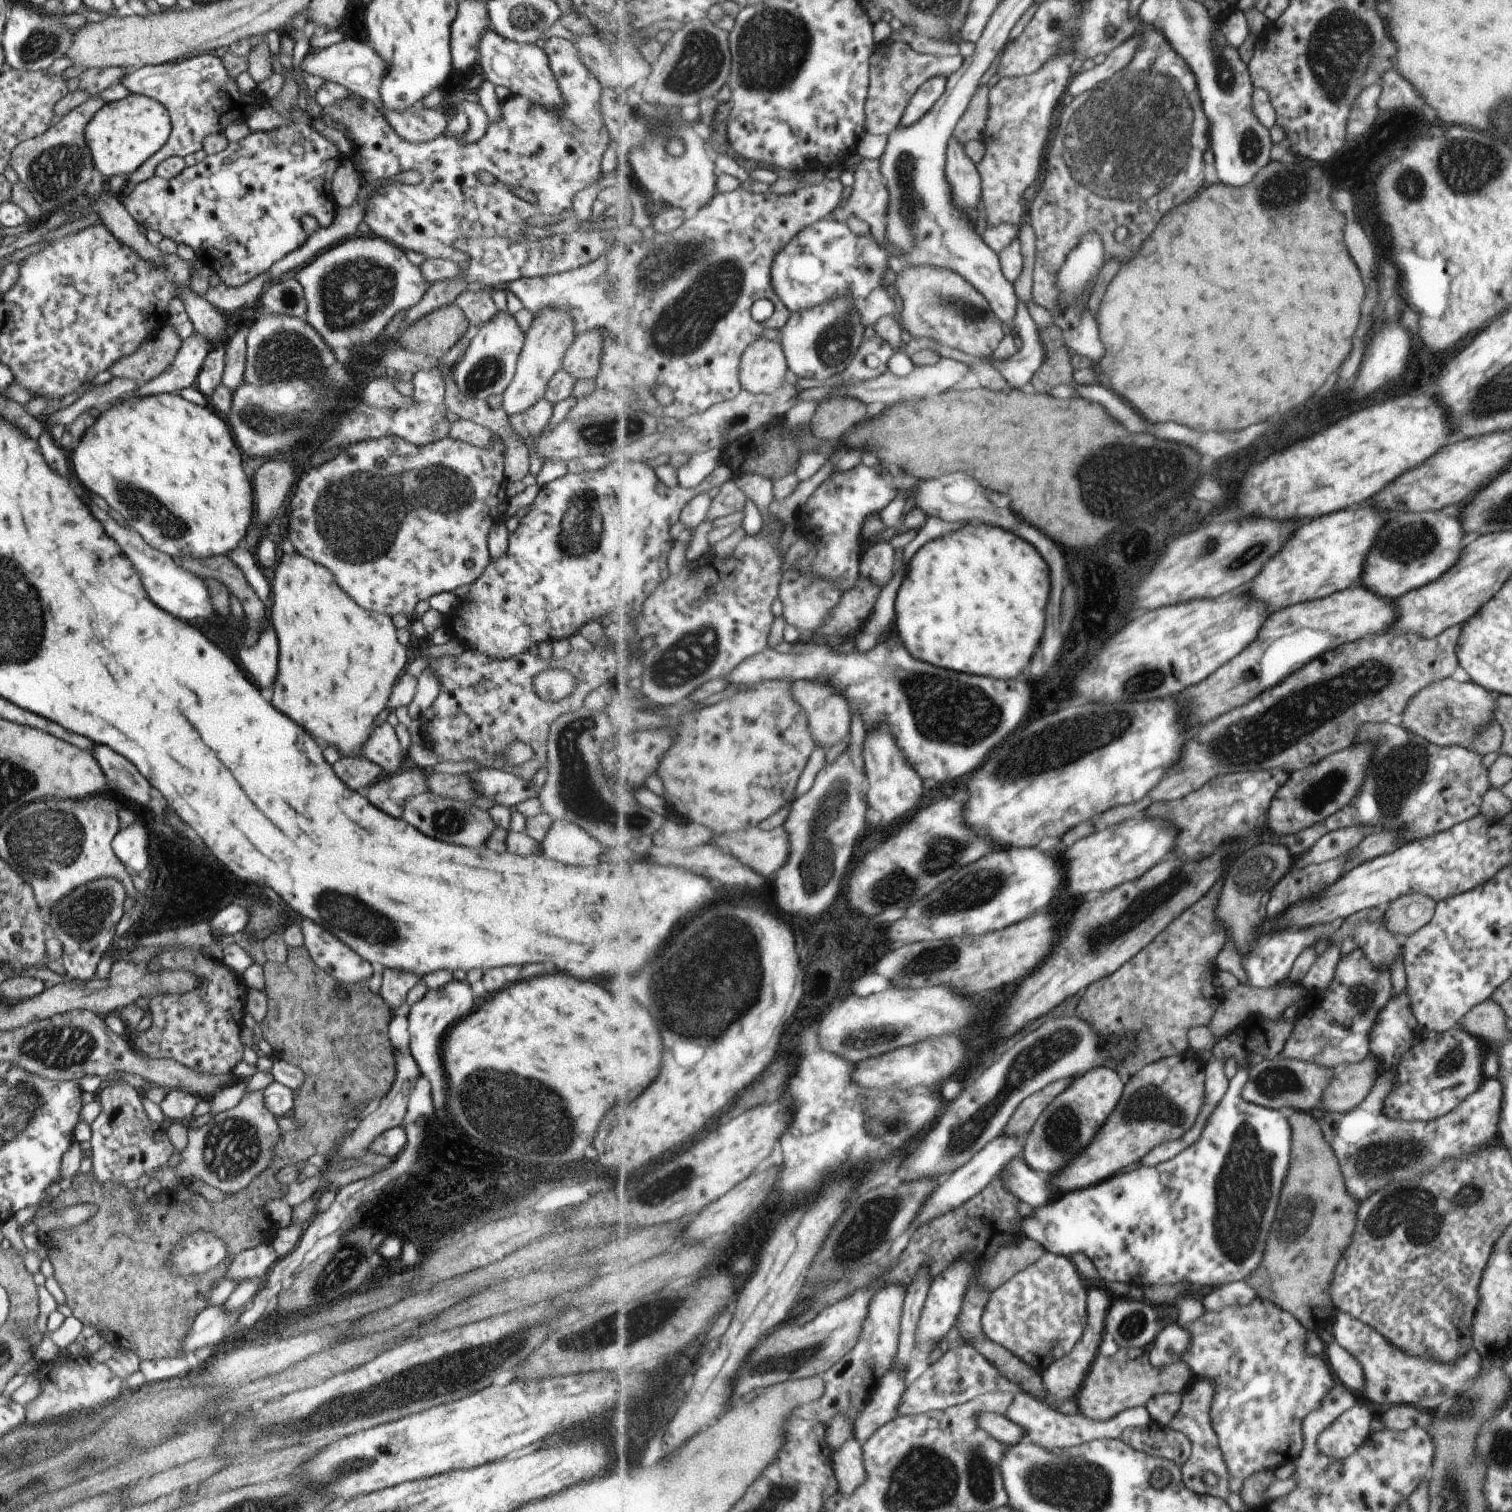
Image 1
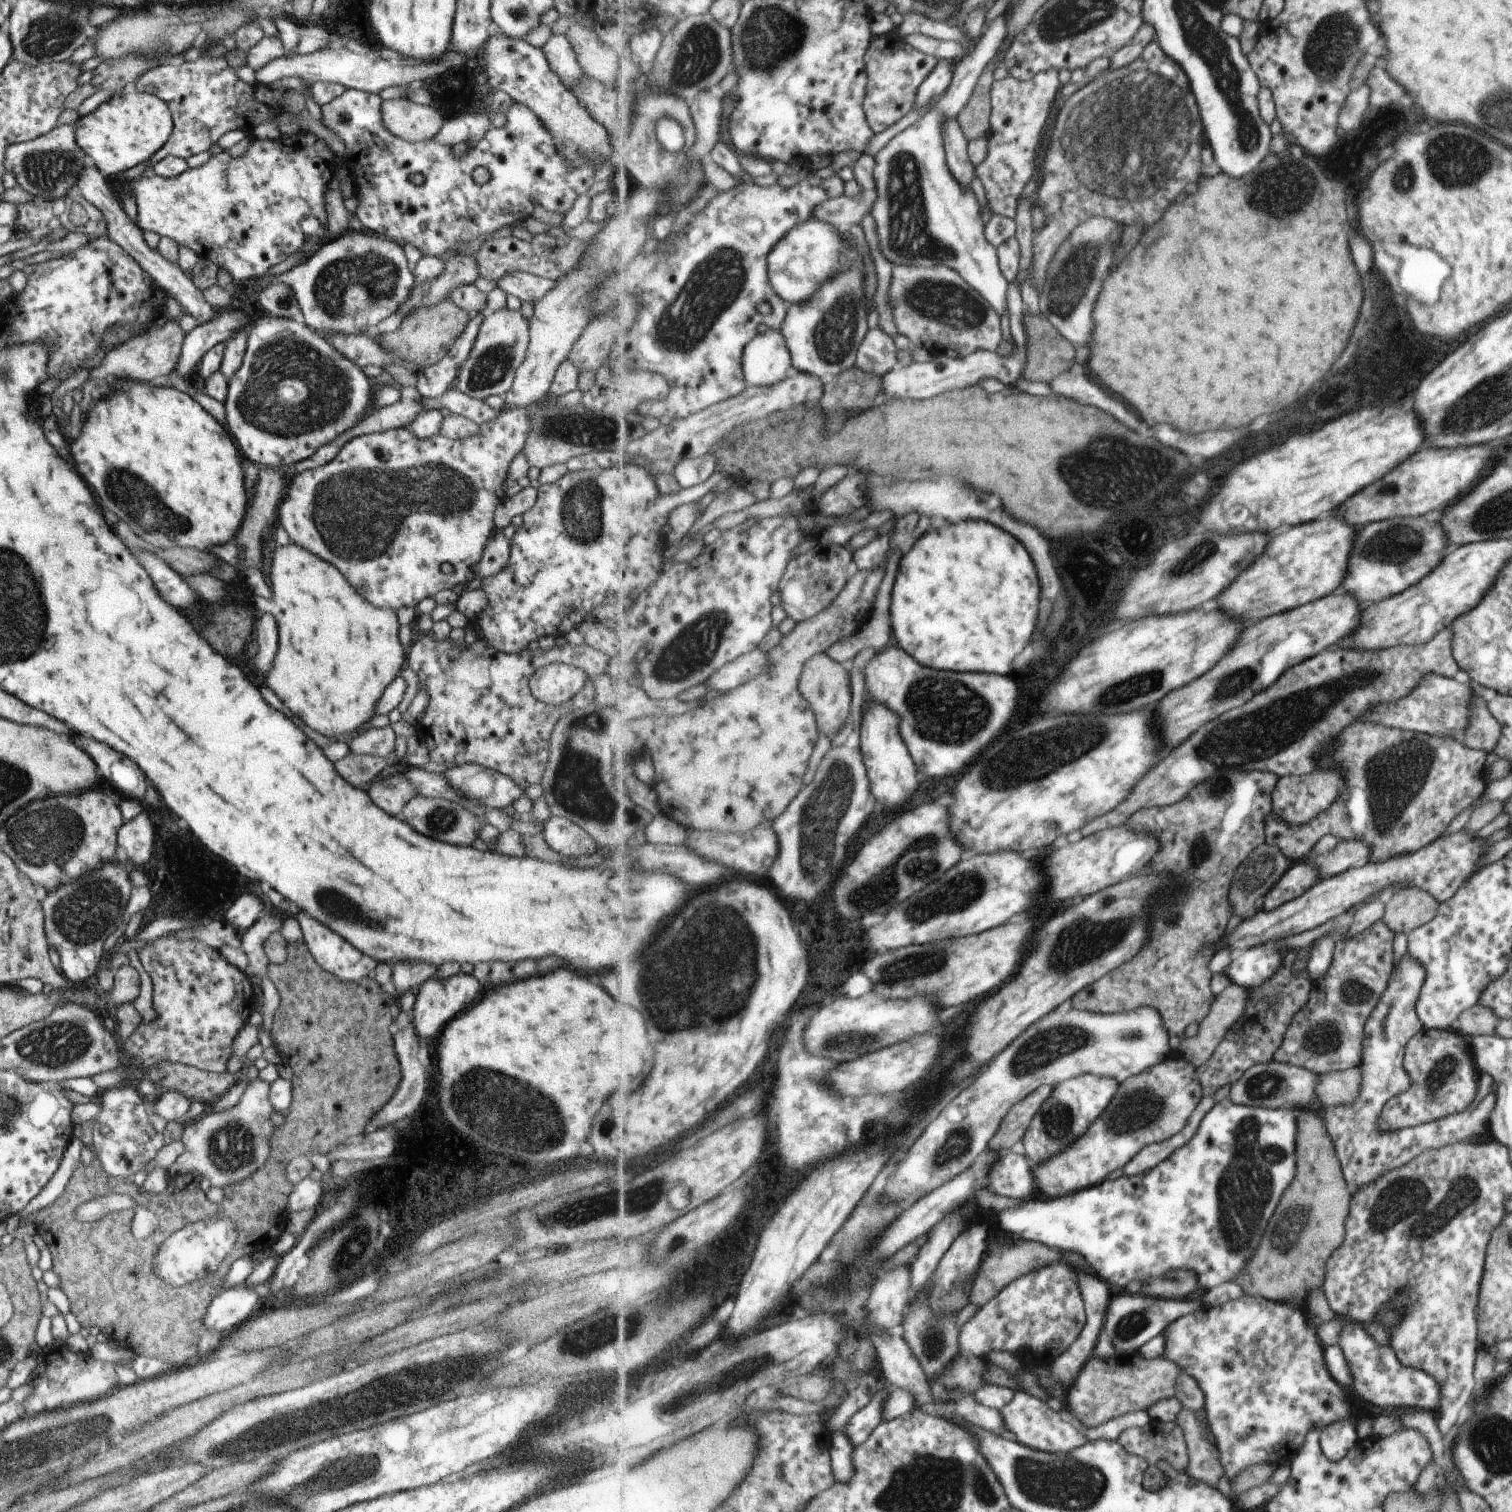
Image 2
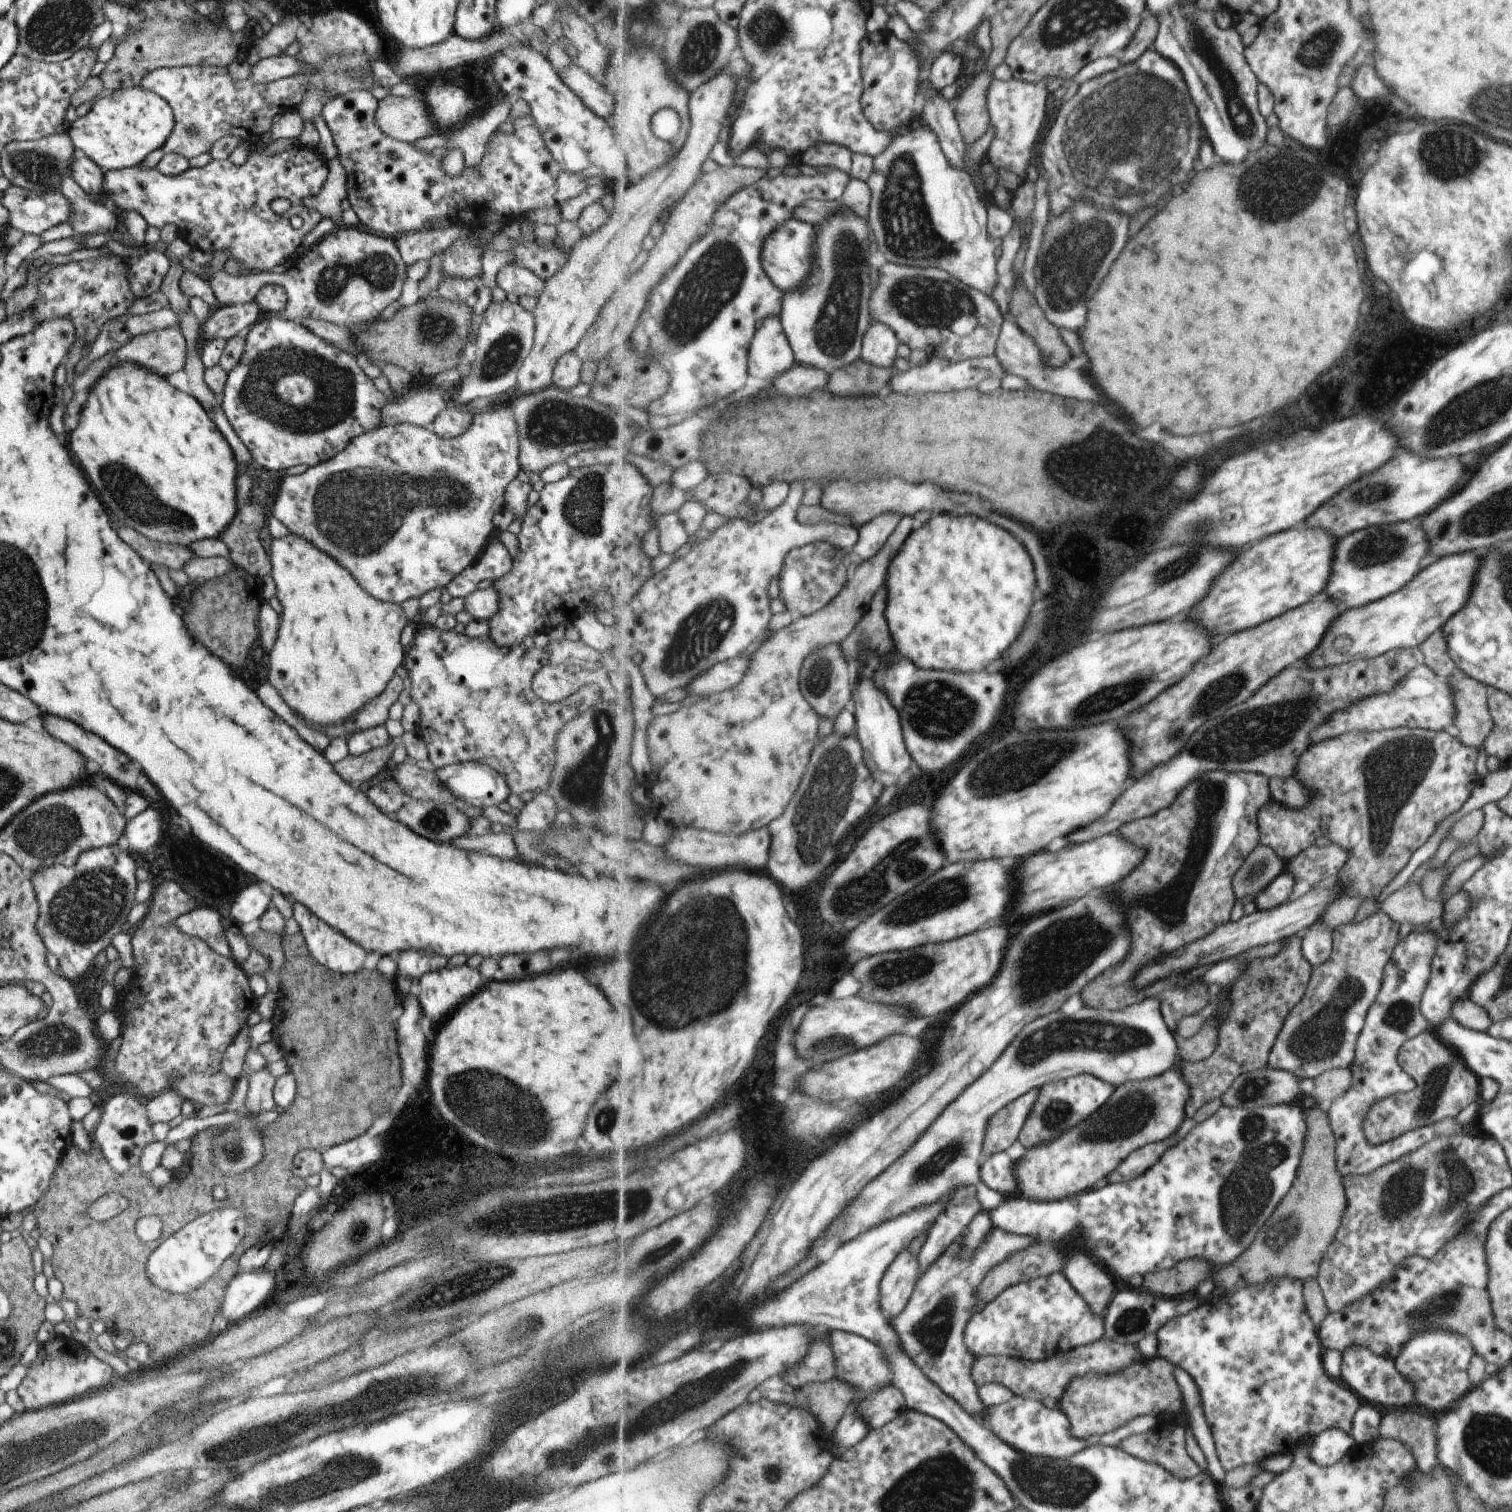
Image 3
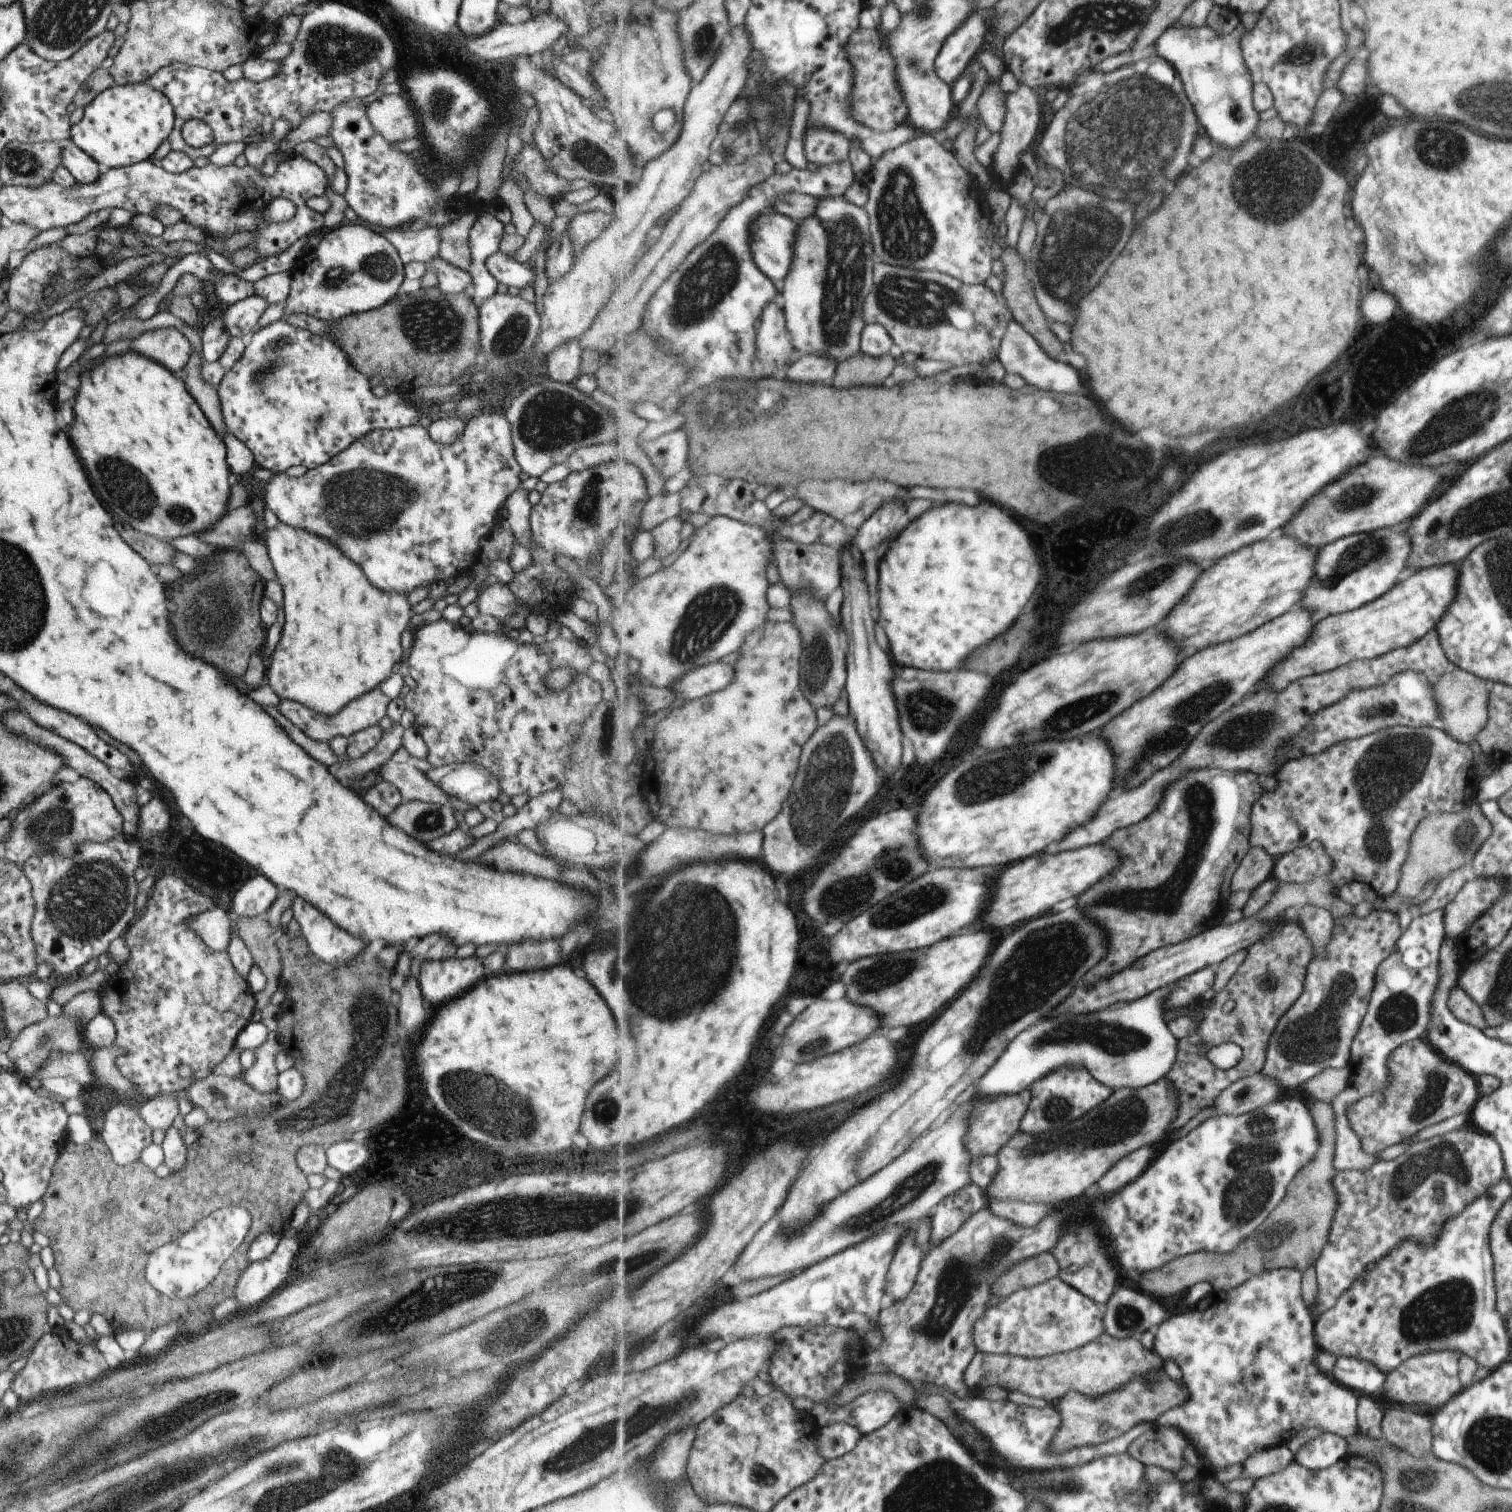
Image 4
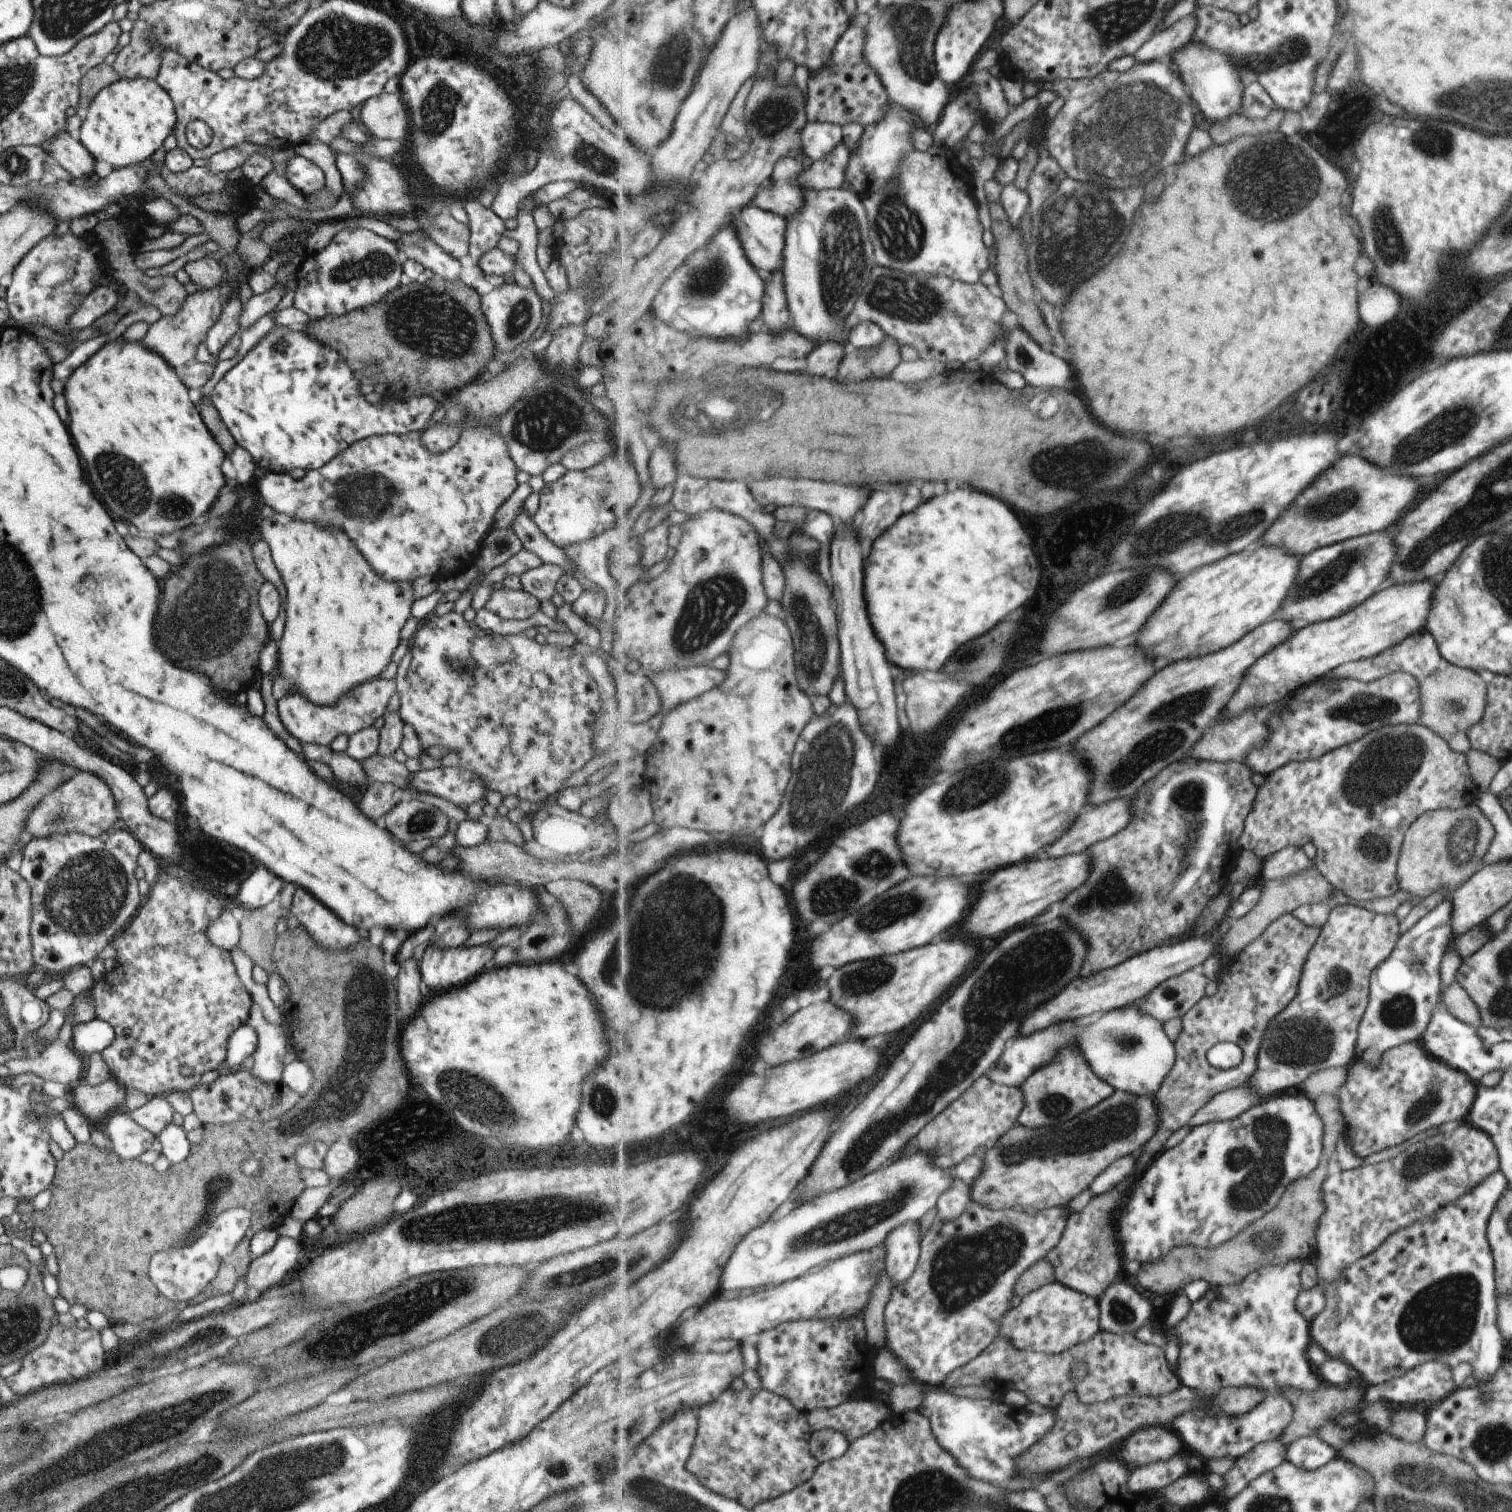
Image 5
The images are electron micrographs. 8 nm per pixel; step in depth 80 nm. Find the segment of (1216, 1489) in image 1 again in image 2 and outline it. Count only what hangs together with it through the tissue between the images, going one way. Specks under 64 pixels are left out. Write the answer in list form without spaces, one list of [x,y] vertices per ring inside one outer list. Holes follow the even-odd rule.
[[[1203,1406],[1199,1415],[1195,1414],[1195,1412],[1183,1409],[1179,1413],[1176,1421],[1184,1430],[1186,1443],[1188,1444],[1190,1470],[1187,1473],[1189,1473],[1194,1479],[1206,1482],[1207,1484],[1215,1487],[1217,1482],[1219,1482],[1219,1478],[1221,1478],[1221,1474],[1225,1474],[1225,1472],[1220,1455],[1213,1453],[1213,1446],[1211,1446],[1211,1443],[1216,1445],[1214,1439],[1209,1442],[1209,1438],[1207,1438],[1207,1434],[1205,1434],[1205,1430],[1203,1430],[1203,1428],[1205,1428],[1205,1424],[1203,1424],[1203,1422],[1207,1422],[1207,1425],[1209,1426],[1205,1406]]]

